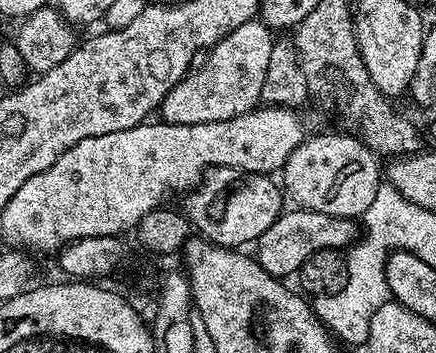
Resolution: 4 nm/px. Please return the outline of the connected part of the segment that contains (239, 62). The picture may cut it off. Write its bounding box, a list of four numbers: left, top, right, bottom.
[158,19,273,124]

